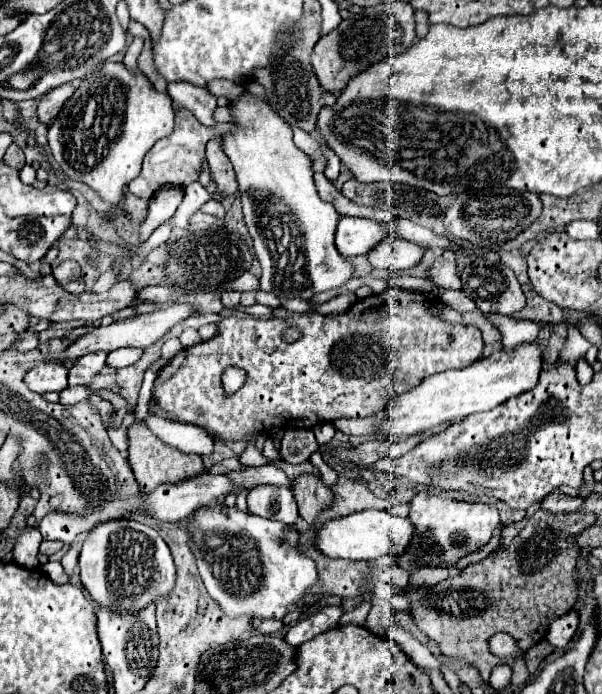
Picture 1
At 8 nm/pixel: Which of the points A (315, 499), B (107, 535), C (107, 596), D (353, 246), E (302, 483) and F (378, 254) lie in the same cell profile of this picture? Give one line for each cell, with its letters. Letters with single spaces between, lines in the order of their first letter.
A E
B C
D
F

